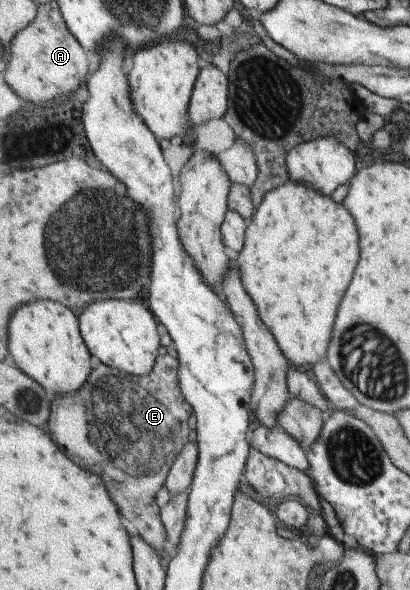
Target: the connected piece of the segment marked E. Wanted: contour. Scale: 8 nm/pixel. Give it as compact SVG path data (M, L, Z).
M169 340L169 348L165 348L165 352L161 352L161 356L158 357L156 368L149 375L131 375L127 372L119 371L114 367L105 365L98 357L92 356L92 374L89 376L88 382L78 391L75 396L71 392L64 392L61 397L68 397L66 402L58 402L59 404L69 404L70 407L54 407L51 410L51 424L53 426L53 435L56 438L56 443L62 446L69 458L75 460L77 464L81 463L81 466L87 466L93 470L93 472L101 472L106 482L108 490L111 492L116 504L120 506L121 515L125 517L125 520L129 521L129 524L133 526L135 534L142 540L148 542L155 550L163 549L167 550L167 537L165 522L160 516L162 507L161 504L157 504L157 496L161 496L161 488L166 488L165 484L168 484L169 474L173 471L173 466L177 463L177 458L181 456L181 452L184 452L185 444L189 444L189 436L193 436L193 428L189 428L189 420L193 420L194 409L192 405L184 398L184 393L180 388L180 360L178 357L180 353L177 348L173 348L174 341Z

